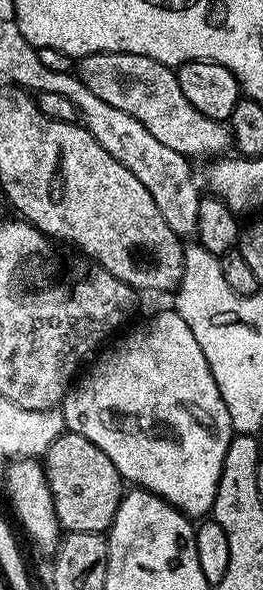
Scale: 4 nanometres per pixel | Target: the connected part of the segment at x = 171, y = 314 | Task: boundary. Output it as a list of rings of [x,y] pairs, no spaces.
[[[173,308],[161,310],[154,318],[139,323],[134,330],[128,330],[126,329],[116,340],[110,341],[92,359],[94,362],[89,374],[82,373],[66,392],[65,399],[59,407],[59,413],[65,417],[64,429],[68,433],[78,434],[91,440],[91,444],[95,444],[95,448],[99,448],[99,452],[107,452],[107,460],[111,460],[111,464],[115,464],[115,468],[121,473],[122,479],[126,483],[133,482],[129,484],[151,491],[155,496],[162,498],[164,502],[170,502],[175,509],[181,511],[190,520],[208,519],[211,514],[211,504],[217,495],[219,476],[223,472],[223,460],[227,456],[229,441],[233,439],[235,431],[231,424],[231,416],[227,412],[227,404],[223,404],[223,396],[215,384],[215,376],[211,376],[207,356],[203,356],[203,348],[199,348],[199,340],[195,340],[191,328],[187,328],[187,320],[183,320],[183,316],[179,316],[176,309]]]

